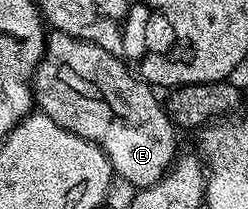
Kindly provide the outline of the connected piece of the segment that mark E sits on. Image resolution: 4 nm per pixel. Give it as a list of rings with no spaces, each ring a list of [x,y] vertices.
[[[54,31],[47,38],[46,51],[42,54],[38,68],[34,70],[32,86],[37,110],[52,117],[52,121],[68,129],[68,133],[76,133],[78,137],[96,144],[108,157],[110,168],[117,178],[132,181],[136,189],[141,189],[159,183],[170,170],[179,150],[178,143],[174,140],[176,127],[165,106],[154,96],[155,88],[138,78],[121,59],[100,49],[100,45],[92,45],[83,39]]]

